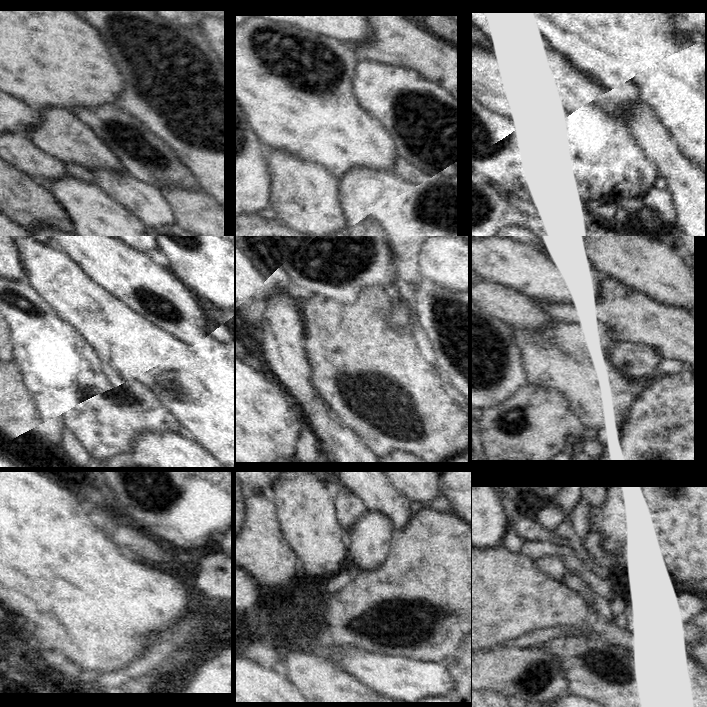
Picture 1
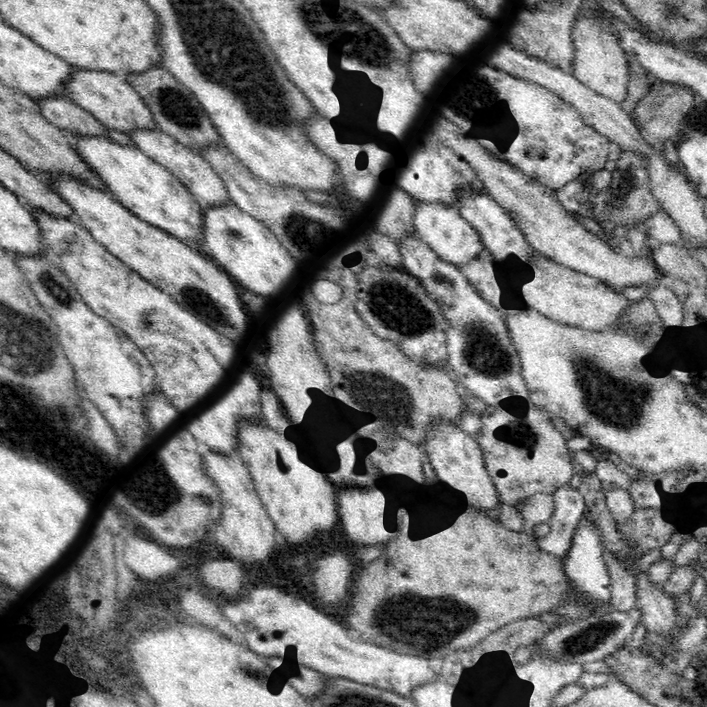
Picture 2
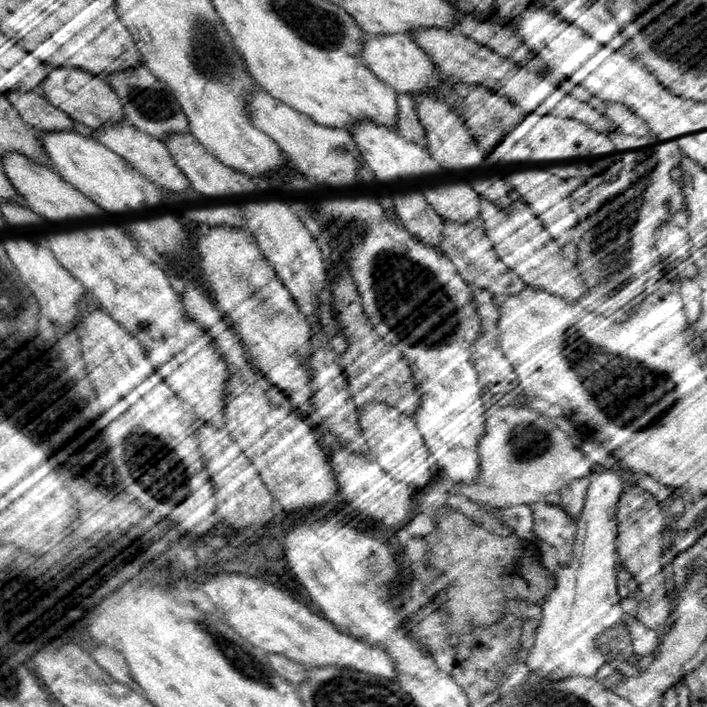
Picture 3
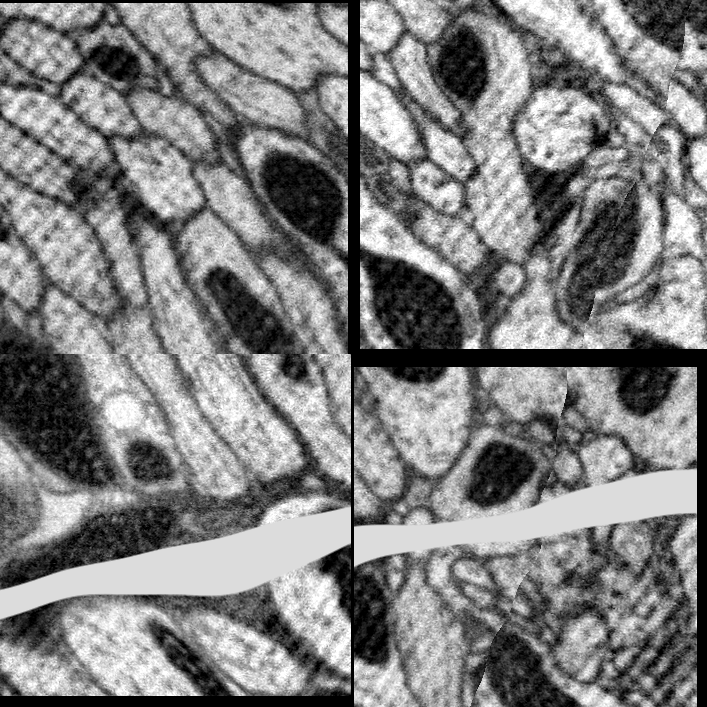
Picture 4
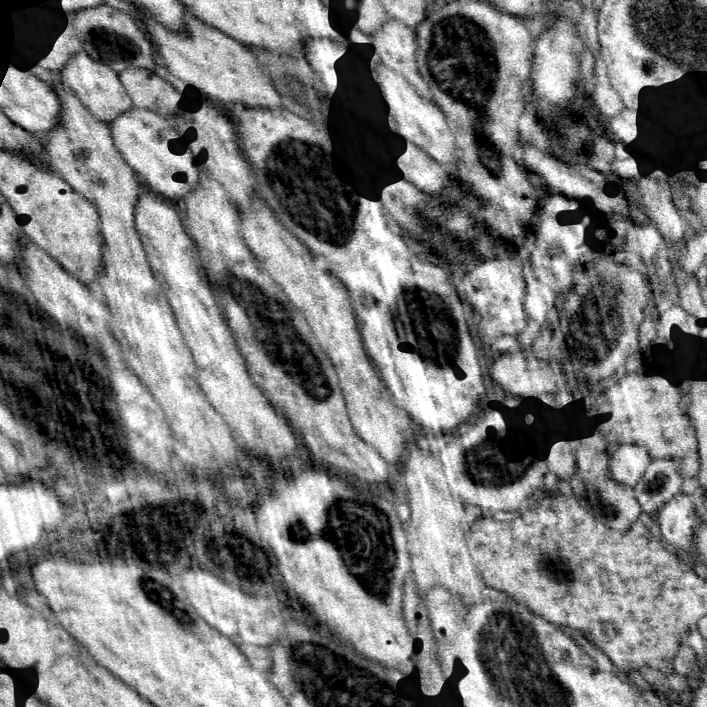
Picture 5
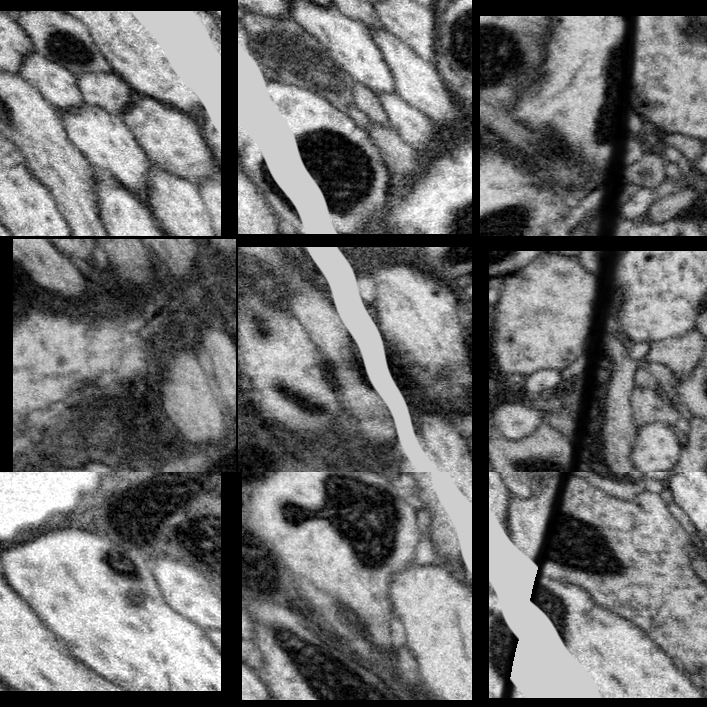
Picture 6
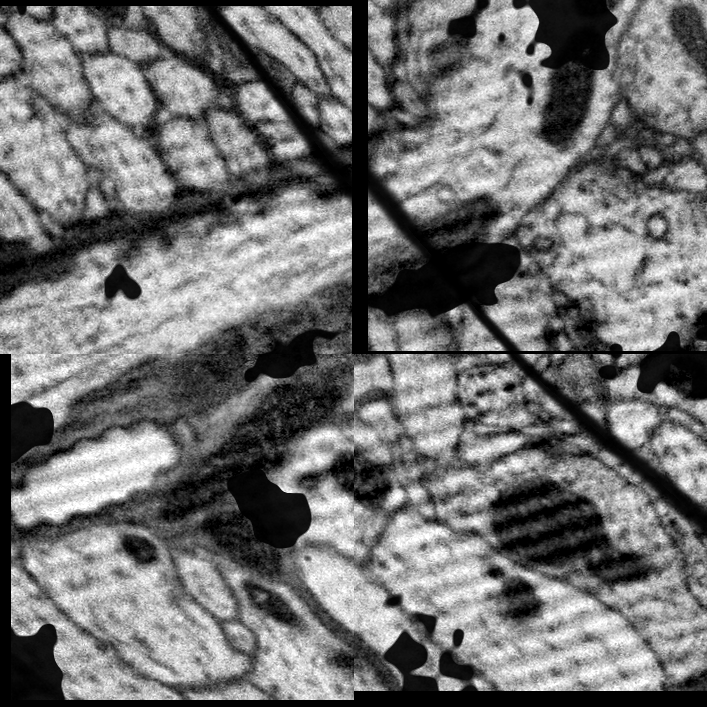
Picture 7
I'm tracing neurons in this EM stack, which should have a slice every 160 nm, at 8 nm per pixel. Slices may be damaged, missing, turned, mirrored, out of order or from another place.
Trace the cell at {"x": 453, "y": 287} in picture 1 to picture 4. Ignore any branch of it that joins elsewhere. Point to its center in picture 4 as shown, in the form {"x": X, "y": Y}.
{"x": 437, "y": 189}

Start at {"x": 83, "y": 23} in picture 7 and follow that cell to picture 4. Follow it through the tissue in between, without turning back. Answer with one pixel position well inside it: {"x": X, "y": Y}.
{"x": 101, "y": 106}

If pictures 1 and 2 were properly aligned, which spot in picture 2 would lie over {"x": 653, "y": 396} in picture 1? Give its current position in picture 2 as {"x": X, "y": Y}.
{"x": 646, "y": 408}

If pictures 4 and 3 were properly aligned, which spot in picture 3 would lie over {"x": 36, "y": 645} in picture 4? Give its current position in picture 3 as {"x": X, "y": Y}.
{"x": 41, "y": 622}

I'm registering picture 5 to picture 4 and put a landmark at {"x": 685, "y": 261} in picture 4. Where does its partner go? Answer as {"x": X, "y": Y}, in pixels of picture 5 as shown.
{"x": 679, "y": 313}

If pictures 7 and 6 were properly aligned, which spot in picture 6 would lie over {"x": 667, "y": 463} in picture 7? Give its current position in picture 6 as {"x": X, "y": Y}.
{"x": 701, "y": 470}

